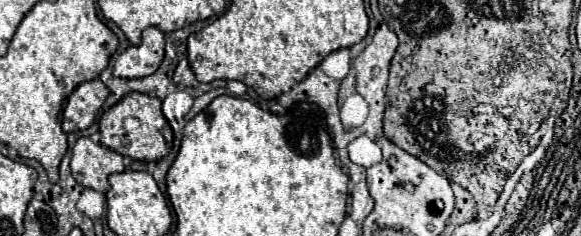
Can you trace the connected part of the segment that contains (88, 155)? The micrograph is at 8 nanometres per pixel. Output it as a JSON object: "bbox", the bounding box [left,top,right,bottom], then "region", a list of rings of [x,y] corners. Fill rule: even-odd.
{"bbox":[71,137,125,193],"region":[[[81,137],[73,147],[71,173],[75,181],[83,187],[95,189],[99,193],[109,191],[107,177],[125,171],[123,157],[101,143],[93,143],[89,137]]]}

